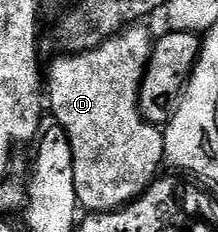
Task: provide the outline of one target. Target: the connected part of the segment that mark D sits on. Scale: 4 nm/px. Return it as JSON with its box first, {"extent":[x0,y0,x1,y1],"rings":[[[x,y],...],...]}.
{"extent":[47,23,166,213],"rings":[[[137,23],[132,27],[126,27],[119,33],[107,38],[101,45],[97,45],[94,49],[88,49],[85,53],[71,53],[68,55],[60,55],[53,61],[53,66],[47,69],[47,109],[53,112],[52,120],[60,125],[66,132],[67,139],[70,141],[71,154],[74,155],[74,177],[75,177],[75,195],[77,196],[78,206],[82,210],[89,213],[110,213],[112,209],[122,209],[124,205],[130,205],[132,201],[143,196],[150,185],[157,180],[160,165],[166,164],[165,160],[165,135],[158,126],[152,125],[150,121],[146,121],[141,114],[141,80],[145,77],[145,68],[149,65],[149,55],[151,52],[151,36],[144,29],[144,24]]]}

